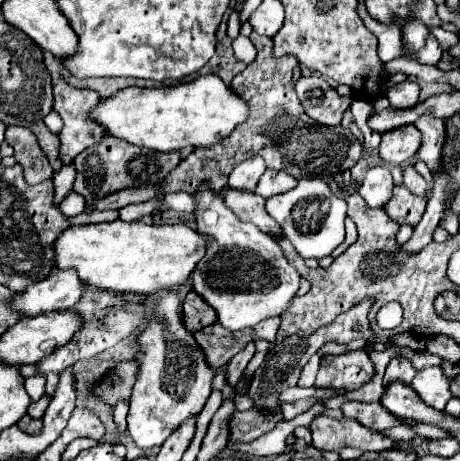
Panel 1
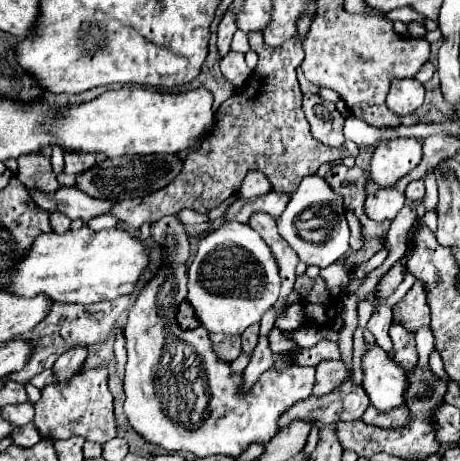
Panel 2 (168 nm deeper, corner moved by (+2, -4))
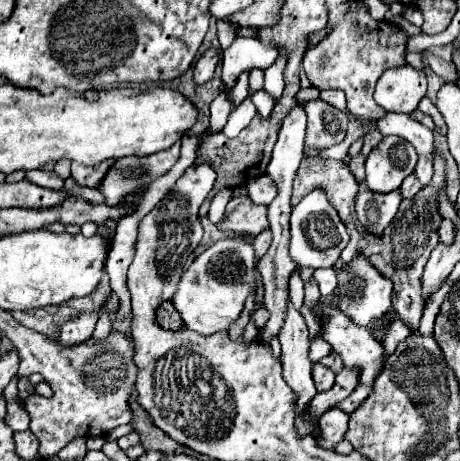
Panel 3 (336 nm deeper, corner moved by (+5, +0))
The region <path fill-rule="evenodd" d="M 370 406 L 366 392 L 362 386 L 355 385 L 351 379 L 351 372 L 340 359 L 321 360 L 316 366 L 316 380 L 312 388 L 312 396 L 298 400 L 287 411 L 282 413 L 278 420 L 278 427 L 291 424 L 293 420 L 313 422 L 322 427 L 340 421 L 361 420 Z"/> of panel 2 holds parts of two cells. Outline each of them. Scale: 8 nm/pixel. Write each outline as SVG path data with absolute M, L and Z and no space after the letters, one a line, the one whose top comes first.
M340 359L321 360L316 366L316 380L312 388L312 396L330 394L349 378L351 378L351 372Z
M349 378L330 394L298 400L282 413L278 427L284 428L293 420L313 422L320 428L340 421L361 420L369 406L370 401L363 387L355 385Z

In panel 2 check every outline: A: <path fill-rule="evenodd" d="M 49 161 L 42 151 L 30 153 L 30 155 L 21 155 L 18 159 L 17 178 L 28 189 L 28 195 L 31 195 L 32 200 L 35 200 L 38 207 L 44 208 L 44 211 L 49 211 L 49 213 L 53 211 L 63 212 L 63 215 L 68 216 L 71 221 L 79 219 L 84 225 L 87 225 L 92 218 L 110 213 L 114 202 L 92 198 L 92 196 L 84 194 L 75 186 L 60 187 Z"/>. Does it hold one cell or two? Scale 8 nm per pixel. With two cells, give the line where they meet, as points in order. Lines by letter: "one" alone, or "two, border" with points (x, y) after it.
A: two, border (59, 187), (43, 191), (37, 188), (28, 189)

